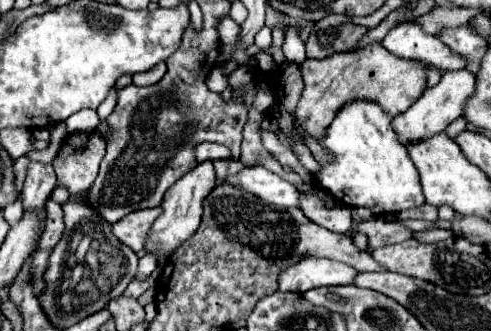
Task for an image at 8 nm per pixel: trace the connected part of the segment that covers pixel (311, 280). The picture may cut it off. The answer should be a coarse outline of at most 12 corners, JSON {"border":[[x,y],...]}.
{"border":[[306,256],[280,274],[280,290],[354,284],[348,264]]}

